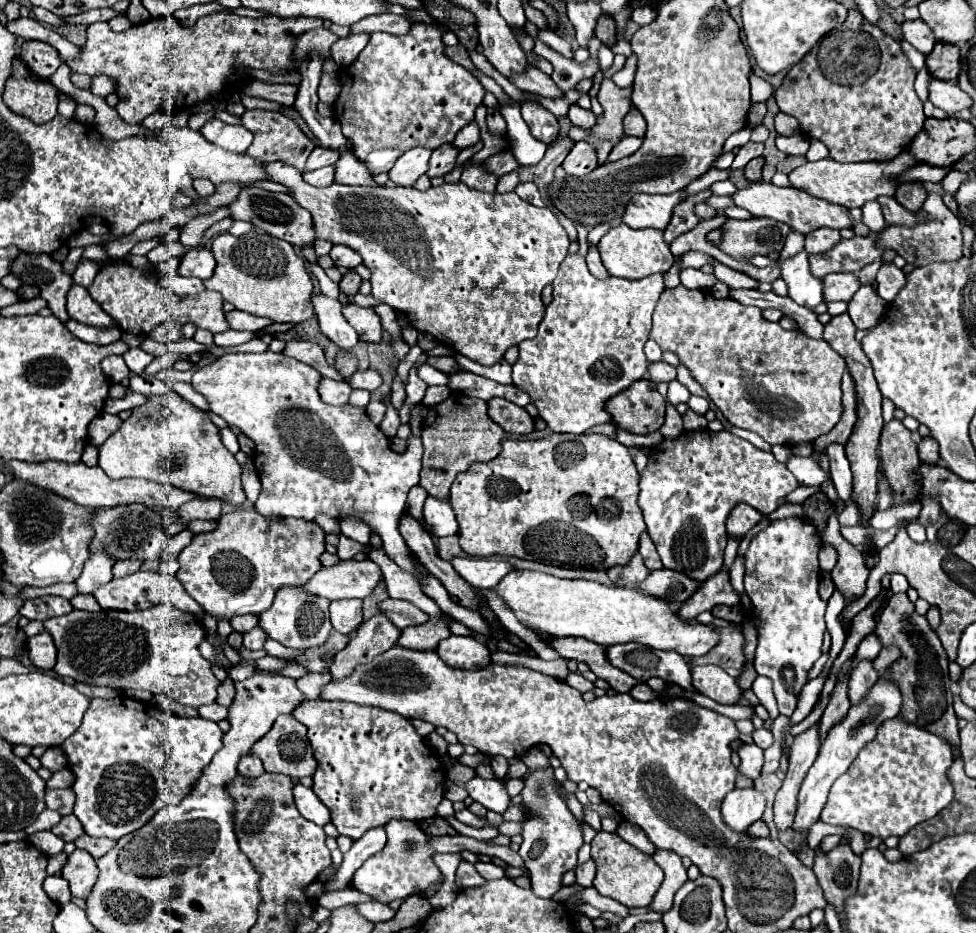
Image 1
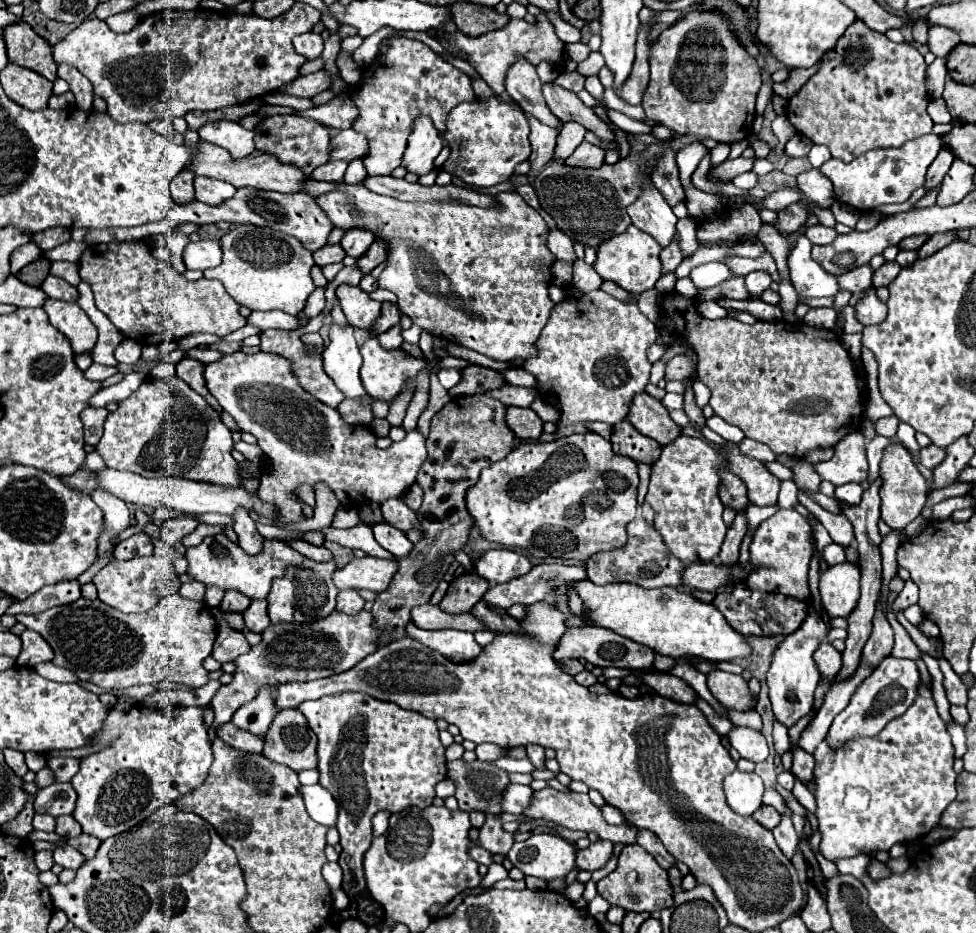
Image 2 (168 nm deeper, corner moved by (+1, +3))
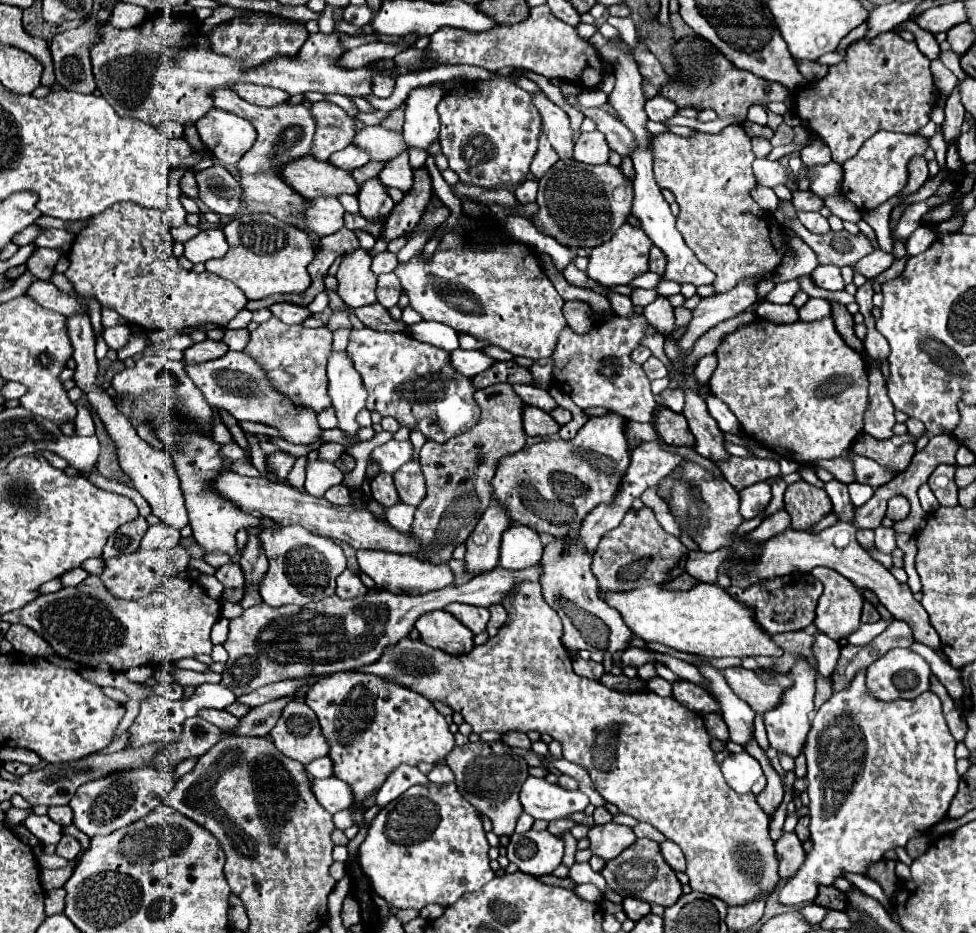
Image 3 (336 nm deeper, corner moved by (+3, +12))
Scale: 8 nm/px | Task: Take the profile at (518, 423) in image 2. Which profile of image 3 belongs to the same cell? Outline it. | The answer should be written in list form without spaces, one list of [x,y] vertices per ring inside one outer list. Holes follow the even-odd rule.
[[[524,407],[524,431],[530,437],[554,437],[560,431],[560,425],[550,413],[538,407]]]

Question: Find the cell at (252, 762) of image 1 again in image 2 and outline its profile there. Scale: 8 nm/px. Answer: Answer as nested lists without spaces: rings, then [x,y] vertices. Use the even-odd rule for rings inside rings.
[[[232,722],[228,724],[222,724],[216,732],[226,744],[230,744],[232,748],[236,750],[242,750],[242,752],[252,752],[252,754],[260,754],[262,752],[262,740],[250,732],[244,732],[240,728],[236,728]]]

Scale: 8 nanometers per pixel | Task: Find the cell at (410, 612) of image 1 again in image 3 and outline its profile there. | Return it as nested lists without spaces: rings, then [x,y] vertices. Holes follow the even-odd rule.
[[[450,603],[446,607],[458,621],[462,621],[474,635],[486,631],[486,623],[490,619],[490,611],[486,607],[476,605],[462,605],[462,603]]]

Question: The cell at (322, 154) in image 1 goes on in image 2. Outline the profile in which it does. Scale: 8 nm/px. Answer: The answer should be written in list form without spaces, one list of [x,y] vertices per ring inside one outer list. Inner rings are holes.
[[[342,130],[336,136],[332,136],[332,152],[328,154],[330,160],[354,160],[364,158],[368,152],[366,138],[354,130]]]

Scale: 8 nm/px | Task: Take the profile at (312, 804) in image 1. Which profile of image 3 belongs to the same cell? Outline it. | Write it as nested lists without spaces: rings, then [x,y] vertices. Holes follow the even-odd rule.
[[[338,777],[316,779],[312,793],[328,813],[338,813],[354,803],[354,791],[350,791],[350,785]]]

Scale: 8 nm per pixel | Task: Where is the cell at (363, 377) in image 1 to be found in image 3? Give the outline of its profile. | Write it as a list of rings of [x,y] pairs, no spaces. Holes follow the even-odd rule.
[[[362,327],[362,329],[352,329],[348,355],[368,391],[368,399],[366,399],[368,411],[376,411],[382,417],[394,417],[402,427],[408,427],[410,431],[418,429],[426,439],[436,443],[446,443],[446,439],[452,439],[454,435],[462,435],[478,423],[480,407],[474,401],[476,387],[470,383],[470,377],[458,375],[458,371],[450,367],[448,351],[416,341],[406,333],[380,333],[380,331]]]

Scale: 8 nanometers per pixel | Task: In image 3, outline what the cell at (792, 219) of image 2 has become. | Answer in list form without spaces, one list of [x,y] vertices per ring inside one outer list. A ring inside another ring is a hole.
[[[796,191],[794,201],[796,201],[798,211],[820,211],[824,207],[822,197],[818,197],[812,191]]]

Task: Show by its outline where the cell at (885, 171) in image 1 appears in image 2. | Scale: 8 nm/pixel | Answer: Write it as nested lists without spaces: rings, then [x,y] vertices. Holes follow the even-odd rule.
[[[926,134],[922,138],[906,142],[900,148],[870,150],[848,164],[842,160],[830,158],[818,170],[826,178],[830,178],[832,190],[834,190],[834,196],[838,202],[848,204],[858,212],[868,212],[882,204],[896,204],[896,202],[908,200],[910,194],[922,186],[926,168],[938,156],[940,148],[942,148],[940,138],[936,134]]]

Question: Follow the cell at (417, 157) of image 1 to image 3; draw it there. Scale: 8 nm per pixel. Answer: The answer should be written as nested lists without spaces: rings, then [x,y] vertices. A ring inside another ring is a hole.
[[[426,85],[416,87],[406,97],[404,109],[404,127],[402,135],[410,147],[428,149],[434,139],[438,139],[440,117],[436,105],[444,97],[442,85]]]

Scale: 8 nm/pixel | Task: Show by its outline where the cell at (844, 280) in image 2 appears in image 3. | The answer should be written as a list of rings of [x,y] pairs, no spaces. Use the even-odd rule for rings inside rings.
[[[876,249],[876,251],[872,251],[870,255],[866,255],[864,259],[860,259],[860,261],[854,265],[854,269],[856,269],[858,273],[862,273],[866,279],[872,279],[872,277],[880,275],[882,271],[886,271],[892,263],[894,263],[894,255],[892,255],[892,253],[886,253],[886,251],[882,251],[882,249]]]

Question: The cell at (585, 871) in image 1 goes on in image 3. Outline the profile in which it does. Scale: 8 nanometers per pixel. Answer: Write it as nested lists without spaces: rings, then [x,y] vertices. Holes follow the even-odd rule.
[[[606,823],[606,825],[596,825],[590,829],[588,833],[592,845],[590,851],[606,861],[618,857],[624,849],[628,849],[634,841],[636,835],[630,827],[626,825],[618,825],[618,823]]]

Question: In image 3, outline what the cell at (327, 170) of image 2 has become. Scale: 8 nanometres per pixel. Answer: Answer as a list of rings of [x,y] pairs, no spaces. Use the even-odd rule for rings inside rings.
[[[350,145],[338,153],[334,153],[330,157],[330,163],[340,167],[340,169],[346,169],[346,171],[352,171],[352,169],[358,169],[362,165],[366,165],[370,161],[370,157],[366,155],[366,151],[362,151],[358,145]]]

